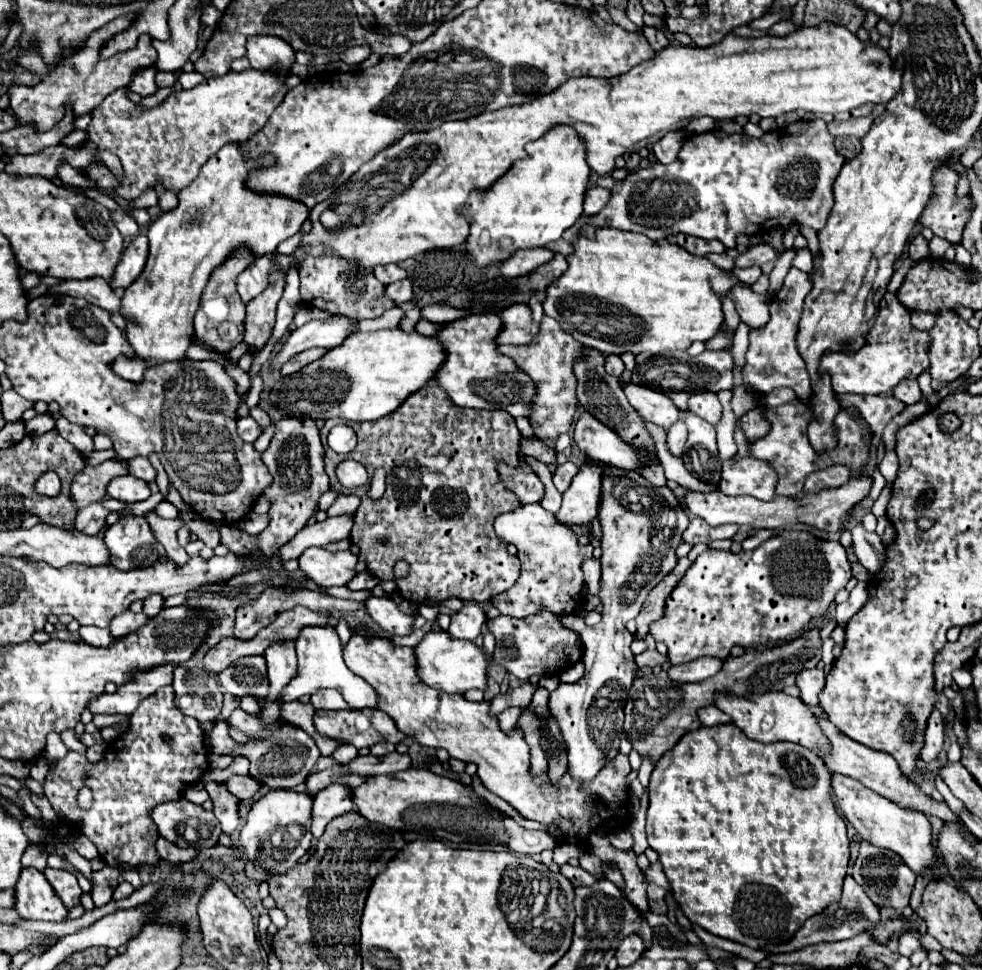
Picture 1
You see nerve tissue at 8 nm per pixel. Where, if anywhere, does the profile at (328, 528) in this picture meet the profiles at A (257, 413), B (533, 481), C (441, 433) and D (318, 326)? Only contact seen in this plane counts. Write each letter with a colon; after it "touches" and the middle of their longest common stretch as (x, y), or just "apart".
A: apart
B: apart
C: touches (351, 526)
D: apart

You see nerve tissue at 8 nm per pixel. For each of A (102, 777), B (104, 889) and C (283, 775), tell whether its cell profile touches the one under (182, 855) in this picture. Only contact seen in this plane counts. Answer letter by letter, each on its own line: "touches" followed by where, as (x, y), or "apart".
A: touches (155, 849)
B: apart
C: apart

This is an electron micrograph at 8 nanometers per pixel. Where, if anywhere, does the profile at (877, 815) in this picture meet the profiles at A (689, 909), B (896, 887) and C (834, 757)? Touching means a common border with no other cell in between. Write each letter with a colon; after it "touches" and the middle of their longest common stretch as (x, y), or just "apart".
A: touches (835, 799)
B: touches (893, 851)
C: touches (878, 793)

